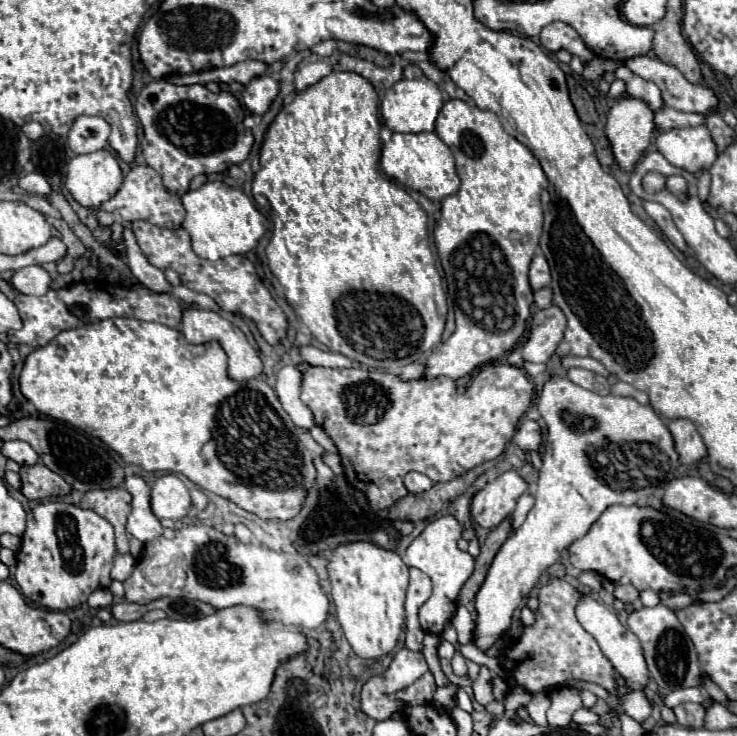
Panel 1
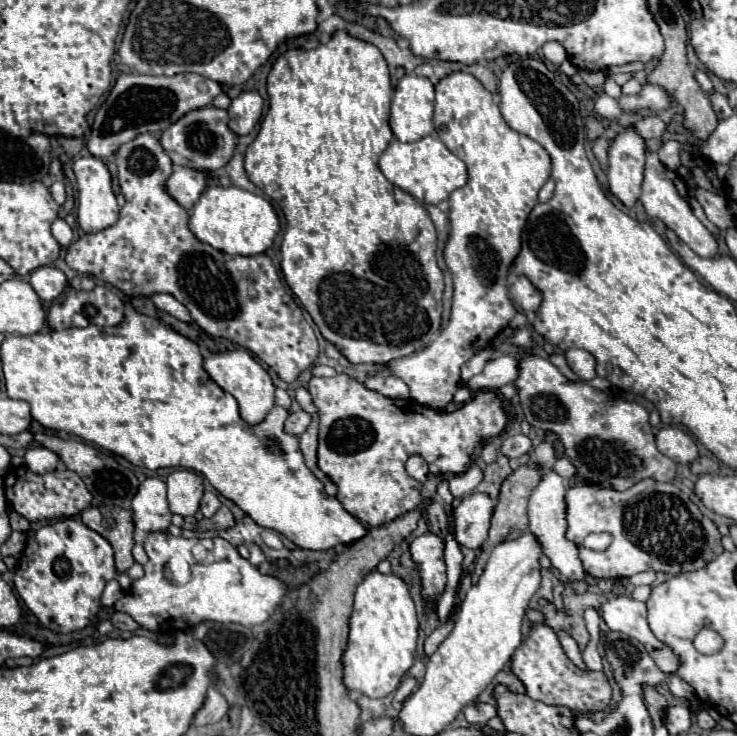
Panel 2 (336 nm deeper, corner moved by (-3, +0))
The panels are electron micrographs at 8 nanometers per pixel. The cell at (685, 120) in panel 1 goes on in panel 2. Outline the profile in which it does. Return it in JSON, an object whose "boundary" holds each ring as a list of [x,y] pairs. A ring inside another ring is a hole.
{"boundary":[[[648,115],[648,117],[644,117],[644,119],[634,123],[634,131],[644,139],[654,139],[654,137],[664,135],[666,123],[658,115]]]}

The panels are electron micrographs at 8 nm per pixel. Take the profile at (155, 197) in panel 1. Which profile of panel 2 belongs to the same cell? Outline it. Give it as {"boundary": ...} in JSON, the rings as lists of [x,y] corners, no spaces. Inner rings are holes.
{"boundary":[[[178,167],[166,181],[168,193],[188,211],[192,211],[200,193],[206,189],[206,175],[198,169]]]}

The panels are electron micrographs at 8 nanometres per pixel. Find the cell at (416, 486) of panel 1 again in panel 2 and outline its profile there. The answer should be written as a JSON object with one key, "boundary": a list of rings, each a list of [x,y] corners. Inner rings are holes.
{"boundary":[[[410,455],[408,461],[406,461],[406,471],[416,481],[424,483],[426,481],[426,475],[428,475],[428,463],[420,455]]]}

